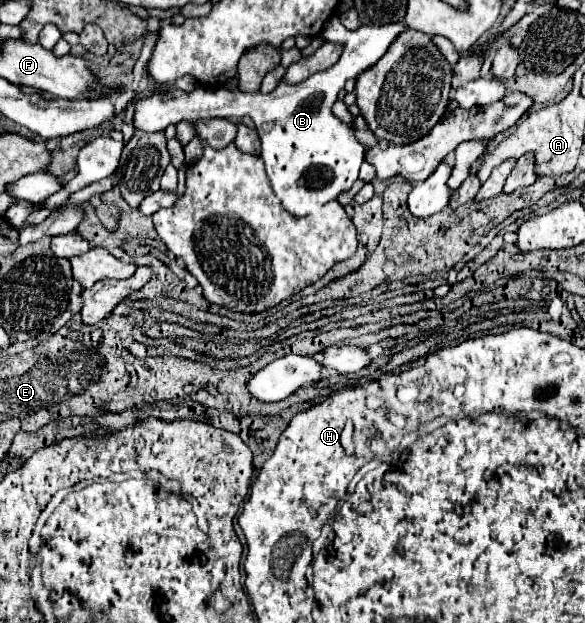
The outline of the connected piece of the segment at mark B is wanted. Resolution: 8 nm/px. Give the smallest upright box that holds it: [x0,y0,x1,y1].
[133,16,407,216]

